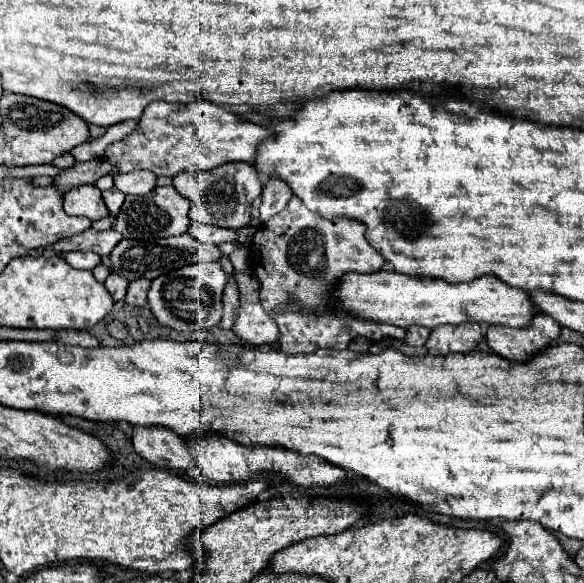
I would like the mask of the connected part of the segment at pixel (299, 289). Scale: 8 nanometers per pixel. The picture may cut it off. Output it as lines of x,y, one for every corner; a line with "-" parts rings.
292,196
288,206
276,214
274,220
264,222
252,238
252,268
264,270
256,272
262,286
260,298
310,298
310,314
306,310
300,310
298,316
294,312
280,310
272,314
280,328
280,348
286,354
308,354
320,348
344,350
356,336
364,336
368,340
402,340
406,336
404,328
356,316
336,316
332,312
334,300
330,300
330,294
346,272
372,274
384,266
384,256
366,242
364,226
360,222
350,218
328,222
316,212
310,212
296,196

